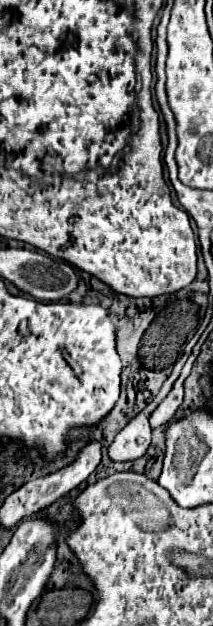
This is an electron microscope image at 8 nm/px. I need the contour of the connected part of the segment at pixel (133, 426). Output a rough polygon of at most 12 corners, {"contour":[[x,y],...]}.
{"contour":[[171,391],[157,397],[133,417],[109,447],[113,461],[135,461],[151,445],[149,415]]}

